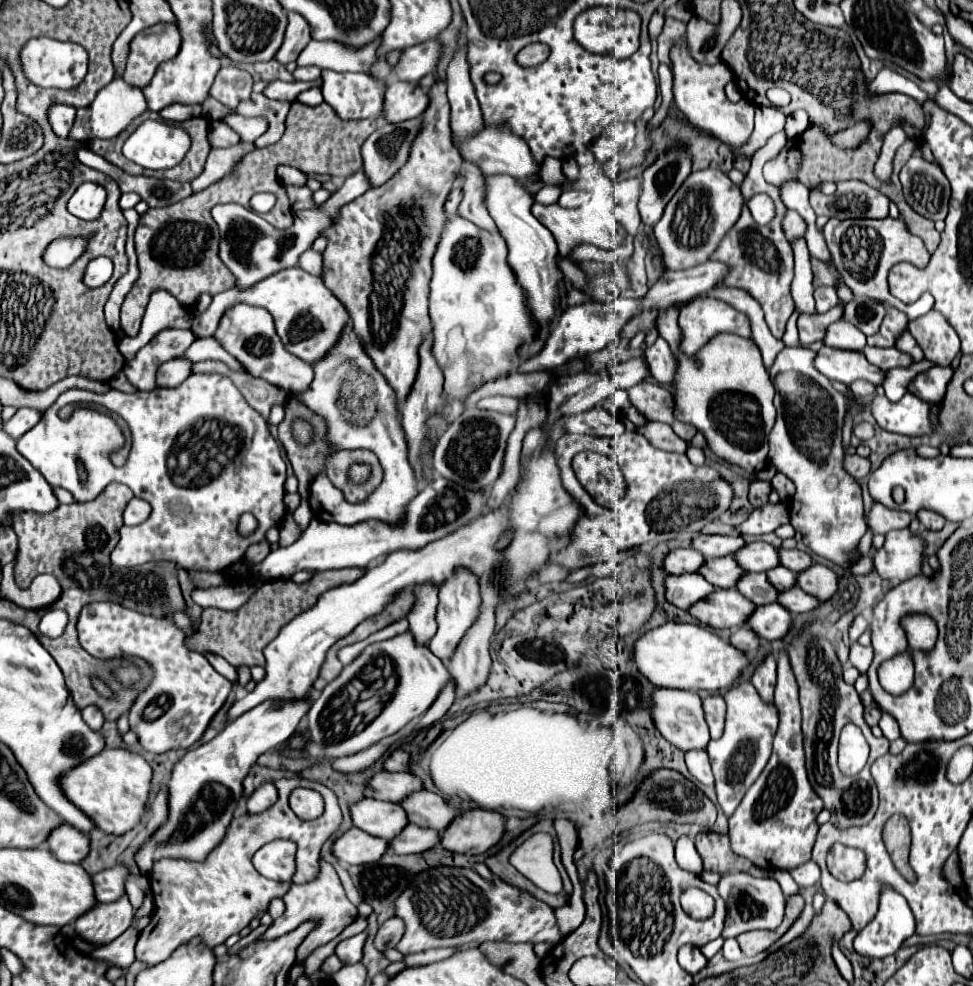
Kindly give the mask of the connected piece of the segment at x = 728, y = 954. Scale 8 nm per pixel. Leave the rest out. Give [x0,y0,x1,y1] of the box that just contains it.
[723,938,741,960]

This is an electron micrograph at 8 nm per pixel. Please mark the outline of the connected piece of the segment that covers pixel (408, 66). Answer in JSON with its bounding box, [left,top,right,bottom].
[393,40,441,82]

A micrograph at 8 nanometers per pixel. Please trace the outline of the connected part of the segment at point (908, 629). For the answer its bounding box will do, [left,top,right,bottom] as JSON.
[901,614,937,652]

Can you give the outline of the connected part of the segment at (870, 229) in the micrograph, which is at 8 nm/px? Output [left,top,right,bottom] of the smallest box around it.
[823,216,933,322]

